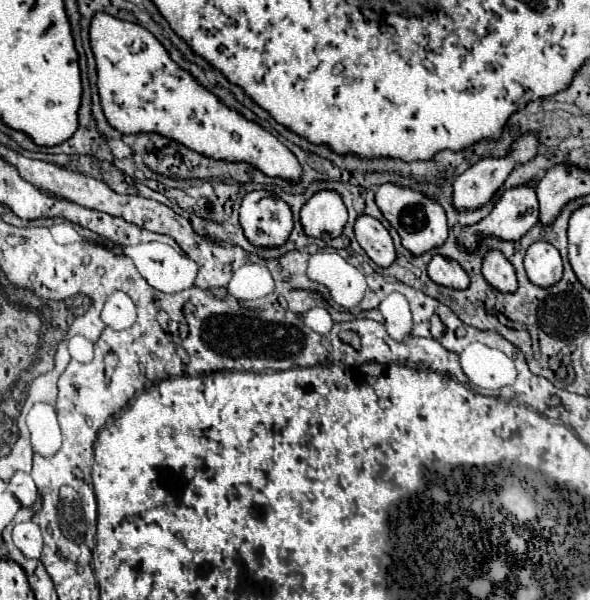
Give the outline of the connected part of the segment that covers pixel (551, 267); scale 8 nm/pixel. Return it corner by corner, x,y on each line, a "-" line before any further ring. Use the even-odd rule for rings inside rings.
533,242
525,254
525,270
533,284
537,286
553,286
563,276
563,264
559,250
549,242

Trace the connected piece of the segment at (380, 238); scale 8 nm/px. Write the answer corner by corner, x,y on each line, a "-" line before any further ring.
361,214
355,220
355,238
375,264
379,264
381,268
387,268
389,264
393,264
395,260
393,238
377,218
369,214

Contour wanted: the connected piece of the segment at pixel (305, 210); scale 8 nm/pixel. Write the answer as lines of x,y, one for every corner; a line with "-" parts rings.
335,190
315,192
301,208
301,224
309,236
331,240
343,232
347,208

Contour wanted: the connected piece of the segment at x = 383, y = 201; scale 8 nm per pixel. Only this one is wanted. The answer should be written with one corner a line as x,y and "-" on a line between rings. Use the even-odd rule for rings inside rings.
383,184
377,188
375,192
375,200
377,206
381,208
383,216
391,222
393,228
397,228
403,246
413,252
413,254
423,254
431,248
441,246
447,240
449,228
447,228
447,216
445,210
441,208
441,204
435,198
429,198
417,190
405,188
405,186
397,186
397,184

